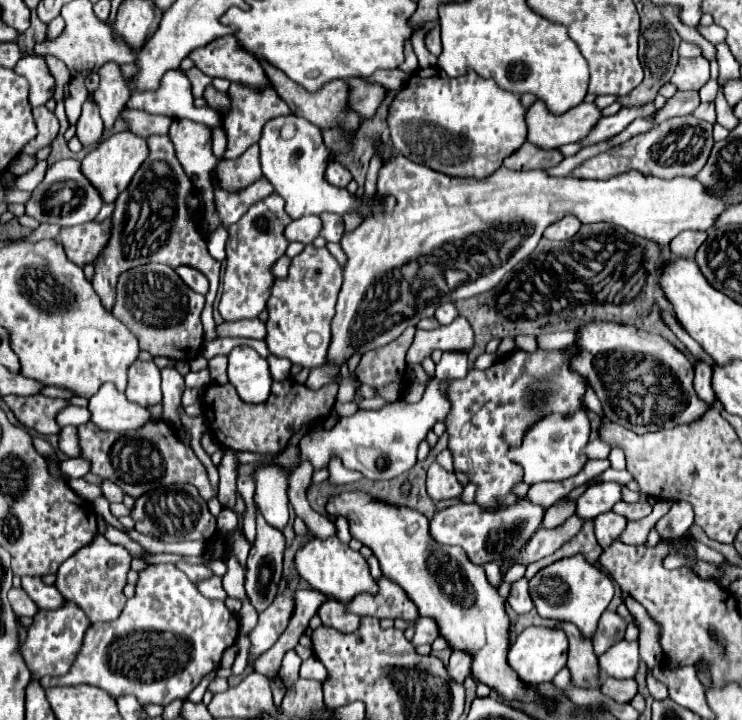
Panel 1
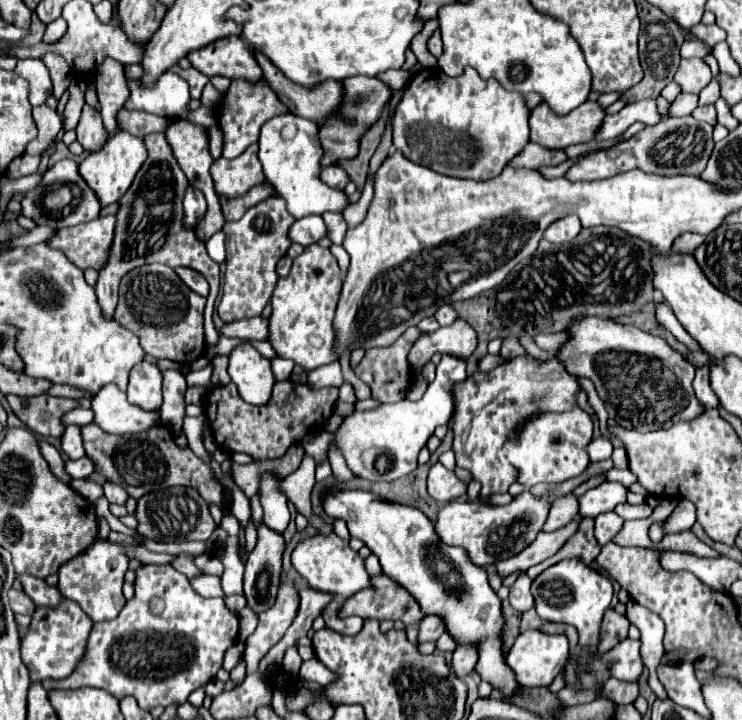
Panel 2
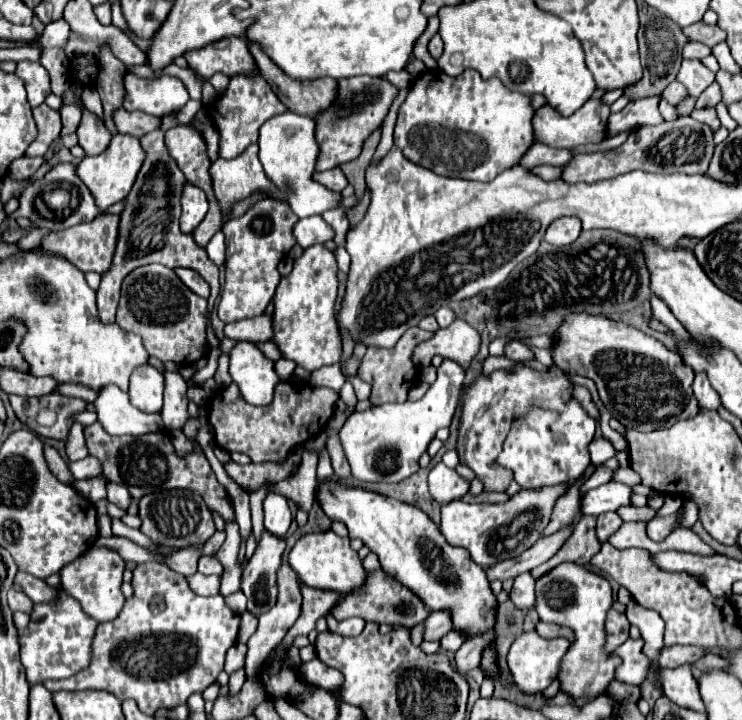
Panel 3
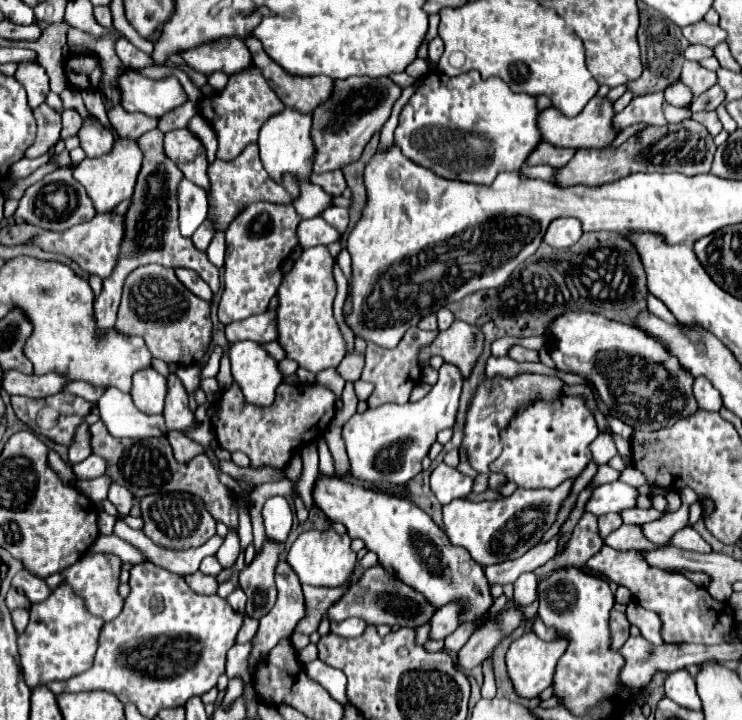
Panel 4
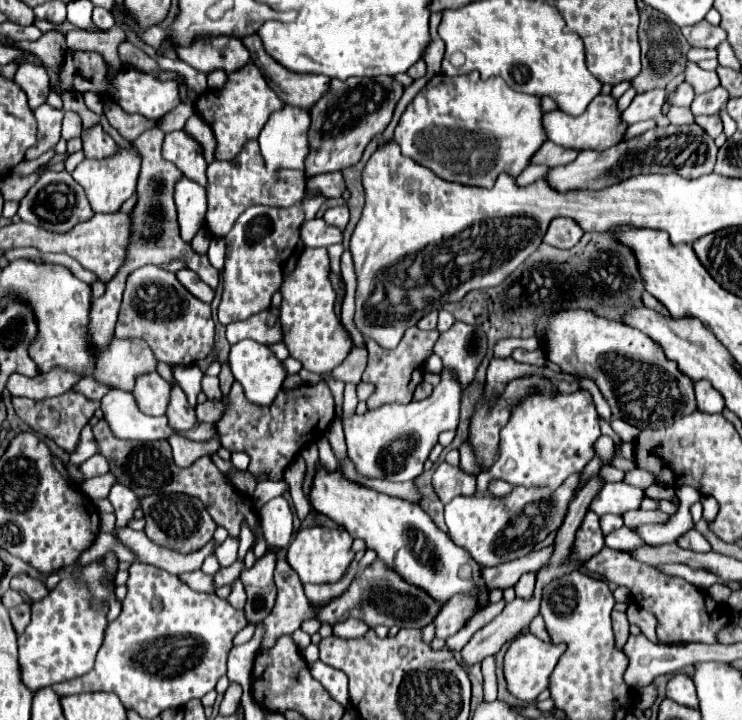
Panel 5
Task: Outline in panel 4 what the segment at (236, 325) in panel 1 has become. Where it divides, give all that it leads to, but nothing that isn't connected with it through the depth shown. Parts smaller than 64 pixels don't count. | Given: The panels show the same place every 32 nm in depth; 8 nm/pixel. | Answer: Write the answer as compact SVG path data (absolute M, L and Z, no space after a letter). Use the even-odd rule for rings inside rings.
M264 312L258 316L250 316L246 320L238 320L226 326L226 338L230 342L254 340L258 344L266 344L276 340L276 312Z

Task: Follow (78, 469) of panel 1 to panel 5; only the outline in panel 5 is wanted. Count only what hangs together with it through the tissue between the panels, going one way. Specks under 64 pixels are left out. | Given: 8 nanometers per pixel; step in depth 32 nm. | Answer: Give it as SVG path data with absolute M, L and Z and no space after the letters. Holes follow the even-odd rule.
M100 454L88 458L88 460L86 460L84 464L80 464L78 468L80 468L80 472L84 474L84 478L94 478L94 476L106 474L106 472L110 470L110 468L108 468L108 460L106 460L104 456L100 456Z

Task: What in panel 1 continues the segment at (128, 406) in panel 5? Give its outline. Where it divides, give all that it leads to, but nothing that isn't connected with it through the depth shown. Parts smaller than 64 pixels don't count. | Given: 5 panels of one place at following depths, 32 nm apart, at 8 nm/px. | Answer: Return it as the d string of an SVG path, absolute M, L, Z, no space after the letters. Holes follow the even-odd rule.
M102 384L100 390L88 400L90 422L100 430L108 432L126 432L144 426L152 416L146 408L126 400L114 384Z

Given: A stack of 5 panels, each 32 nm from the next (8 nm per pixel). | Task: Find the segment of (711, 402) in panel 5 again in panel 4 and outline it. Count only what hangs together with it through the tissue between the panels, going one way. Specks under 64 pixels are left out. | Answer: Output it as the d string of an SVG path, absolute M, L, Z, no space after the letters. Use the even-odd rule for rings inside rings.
M698 376L694 380L694 396L698 400L698 406L702 410L708 412L718 412L722 408L722 398L720 394L712 388L712 384L708 380L704 380L704 376Z

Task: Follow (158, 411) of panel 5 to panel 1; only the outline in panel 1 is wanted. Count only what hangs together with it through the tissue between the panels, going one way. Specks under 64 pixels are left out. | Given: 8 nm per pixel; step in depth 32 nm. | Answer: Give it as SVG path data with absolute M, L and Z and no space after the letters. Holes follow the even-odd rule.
M138 362L128 368L126 398L140 406L150 406L162 400L160 390L160 368L154 362Z

